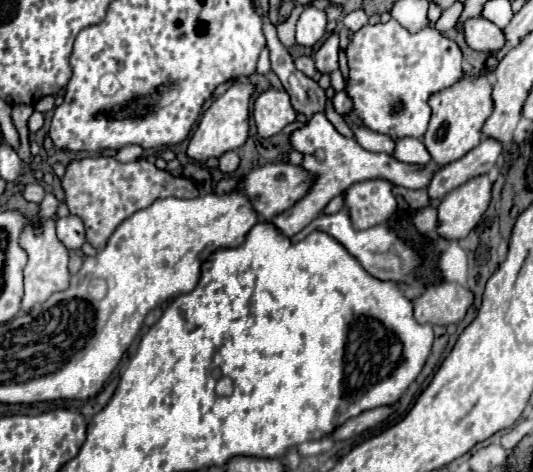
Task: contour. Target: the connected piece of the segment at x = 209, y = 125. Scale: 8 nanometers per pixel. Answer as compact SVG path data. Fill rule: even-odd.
M236 82L212 102L212 106L202 114L200 124L198 124L198 128L192 134L192 140L188 144L188 156L190 158L194 158L198 162L208 160L210 156L220 158L224 152L236 150L236 148L240 148L246 142L246 138L248 138L250 98L254 94L254 88L256 86L250 84L250 82Z

